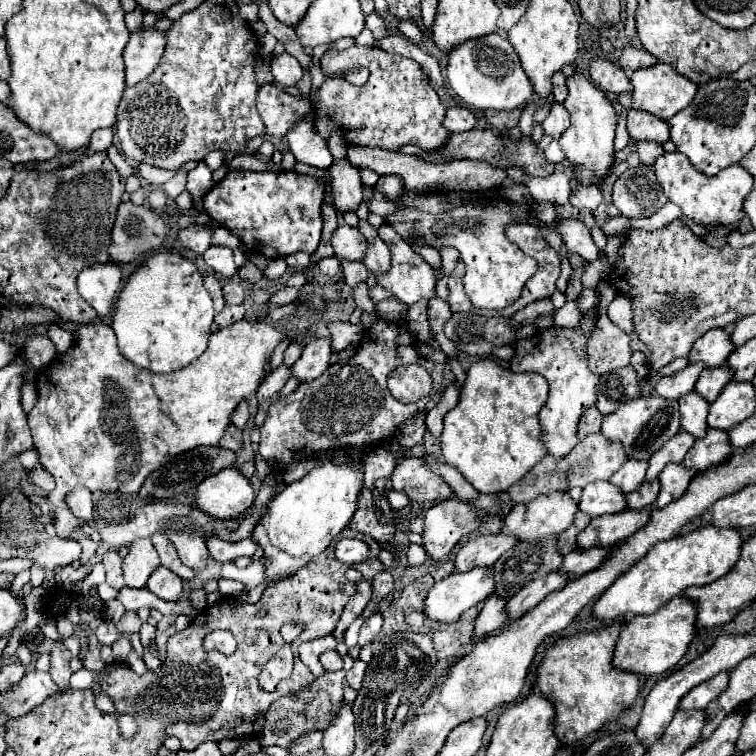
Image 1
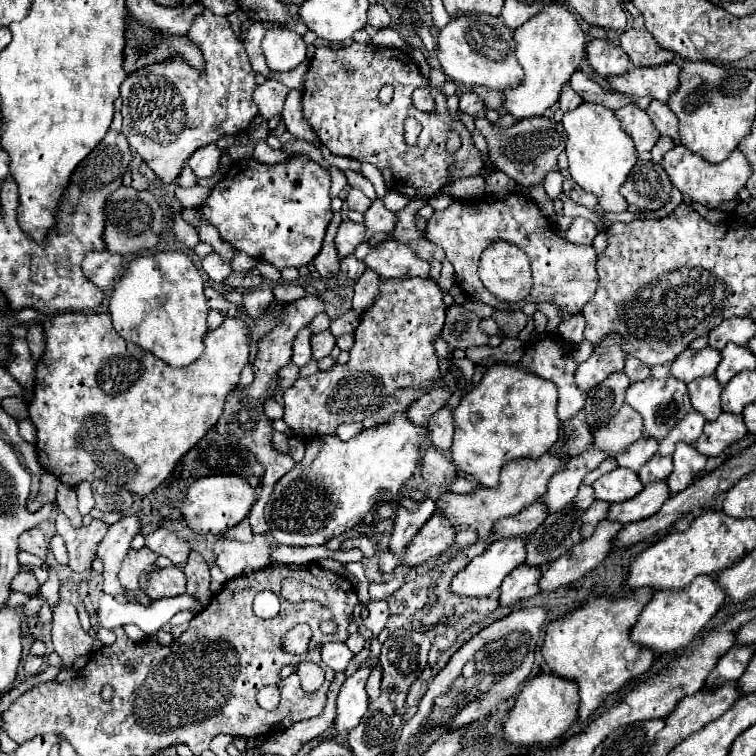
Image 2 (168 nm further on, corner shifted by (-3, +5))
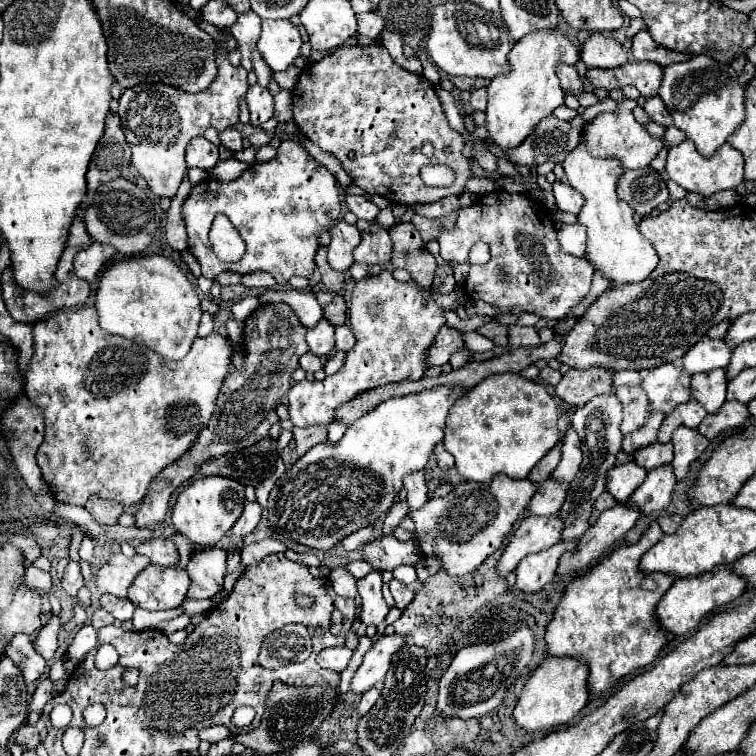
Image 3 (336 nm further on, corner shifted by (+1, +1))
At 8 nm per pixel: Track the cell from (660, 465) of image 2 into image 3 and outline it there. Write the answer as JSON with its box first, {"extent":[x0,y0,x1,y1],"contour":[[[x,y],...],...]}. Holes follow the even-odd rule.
{"extent":[633,442,673,470],"contour":[[[653,442],[653,444],[637,450],[633,456],[639,466],[643,466],[645,470],[651,470],[651,468],[669,464],[673,460],[673,444],[671,442],[667,442],[667,444]]]}

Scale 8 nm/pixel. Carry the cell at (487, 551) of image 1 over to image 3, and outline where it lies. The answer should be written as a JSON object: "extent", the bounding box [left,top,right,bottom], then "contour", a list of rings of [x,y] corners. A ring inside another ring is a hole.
{"extent":[527,478,569,516],"contour":[[[547,478],[545,482],[539,484],[531,504],[529,504],[529,510],[527,510],[527,516],[531,514],[537,514],[537,516],[551,516],[551,514],[557,514],[561,504],[565,502],[565,494],[569,492],[569,484],[565,482],[559,482],[559,480],[553,480],[553,478]]]}

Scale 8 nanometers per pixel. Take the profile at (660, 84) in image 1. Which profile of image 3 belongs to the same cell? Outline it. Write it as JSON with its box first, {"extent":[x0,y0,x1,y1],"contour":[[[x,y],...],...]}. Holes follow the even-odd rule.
{"extent":[585,62,663,98],"contour":[[[627,62],[625,66],[605,68],[605,70],[587,68],[585,76],[595,88],[613,90],[623,86],[635,86],[643,98],[649,98],[657,94],[661,86],[663,70],[653,62]]]}

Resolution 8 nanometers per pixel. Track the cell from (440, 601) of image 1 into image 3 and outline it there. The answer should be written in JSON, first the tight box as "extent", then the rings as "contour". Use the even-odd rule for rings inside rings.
{"extent":[499,514,565,576],"contour":[[[559,514],[555,516],[527,516],[521,526],[511,536],[501,560],[499,560],[499,574],[507,576],[521,558],[545,550],[559,542],[565,524]],[[513,544],[513,546],[511,546]]]}

